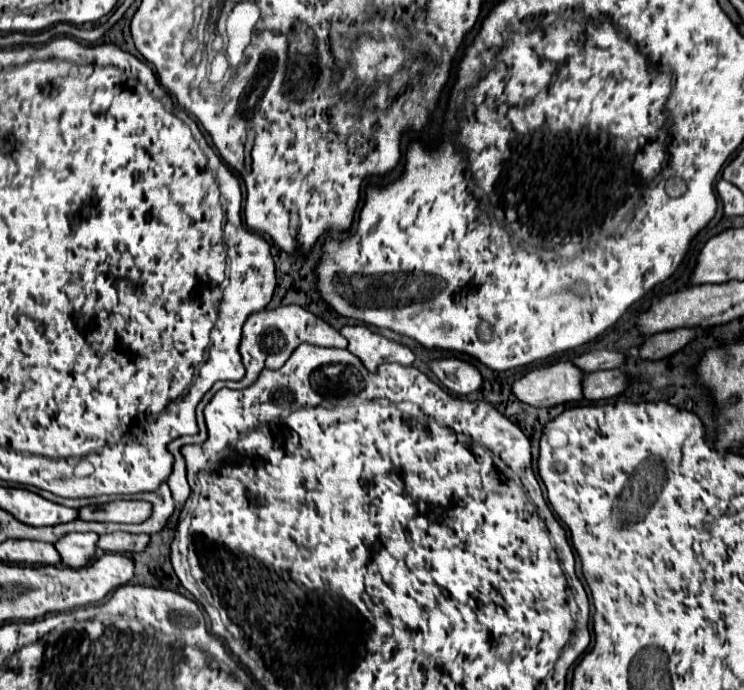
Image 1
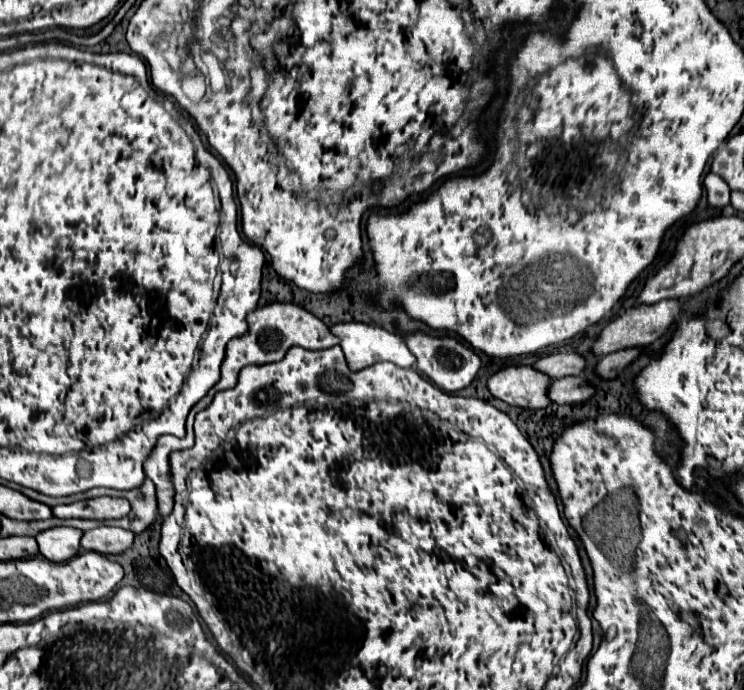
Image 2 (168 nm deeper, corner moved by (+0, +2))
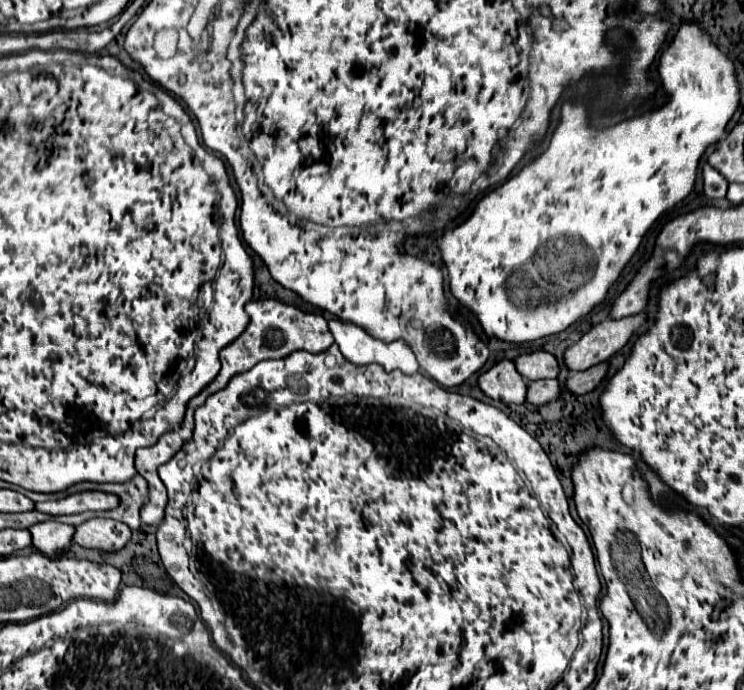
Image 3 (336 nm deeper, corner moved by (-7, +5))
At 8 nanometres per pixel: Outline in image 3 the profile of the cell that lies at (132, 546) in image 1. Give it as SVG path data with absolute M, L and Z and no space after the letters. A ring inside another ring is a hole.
M93 517L77 525L73 533L73 543L99 551L119 551L125 547L129 539L131 539L131 529L127 525L103 517Z

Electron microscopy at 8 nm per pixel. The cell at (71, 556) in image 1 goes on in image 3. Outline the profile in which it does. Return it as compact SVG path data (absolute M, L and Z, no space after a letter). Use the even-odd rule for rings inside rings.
M45 521L39 525L31 525L29 527L31 543L39 553L47 557L57 557L71 547L73 529L75 529L73 525L65 525L59 521Z

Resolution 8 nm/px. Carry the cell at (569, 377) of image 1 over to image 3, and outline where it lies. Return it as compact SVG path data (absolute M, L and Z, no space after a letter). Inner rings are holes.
M499 361L495 363L489 371L485 371L483 375L479 375L477 379L479 389L495 399L495 401L503 401L503 403L525 403L525 393L527 393L527 381L523 381L519 377L519 373L515 373L513 361Z

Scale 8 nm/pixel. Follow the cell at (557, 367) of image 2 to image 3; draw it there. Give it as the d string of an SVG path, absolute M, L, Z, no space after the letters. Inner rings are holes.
M545 351L519 355L515 361L515 369L523 379L553 379L561 371L559 361Z

